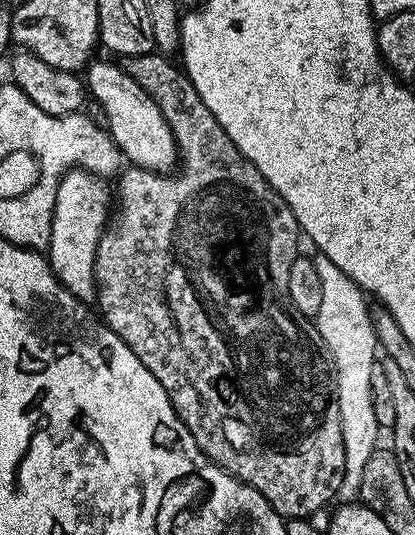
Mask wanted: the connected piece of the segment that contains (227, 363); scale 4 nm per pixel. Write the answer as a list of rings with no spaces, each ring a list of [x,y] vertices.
[[[157,51],[127,57],[123,61],[125,73],[131,75],[131,79],[135,79],[135,83],[139,83],[139,87],[143,87],[143,91],[151,95],[155,107],[163,111],[179,150],[179,164],[175,171],[168,175],[152,173],[149,169],[129,167],[126,168],[125,174],[122,172],[116,178],[118,181],[117,189],[115,185],[115,205],[121,210],[118,213],[116,210],[110,216],[105,233],[99,239],[93,272],[95,302],[97,301],[98,305],[96,308],[99,310],[101,320],[109,329],[115,331],[115,335],[119,335],[119,339],[123,339],[123,343],[127,343],[131,351],[135,351],[139,363],[143,363],[143,367],[147,367],[147,371],[151,371],[151,375],[159,379],[159,383],[167,391],[173,410],[177,412],[187,431],[191,431],[195,443],[209,456],[210,461],[220,465],[232,477],[237,477],[240,481],[246,481],[251,487],[255,487],[255,491],[262,493],[267,503],[271,503],[271,507],[283,519],[295,517],[309,519],[314,516],[312,513],[319,512],[333,496],[336,498],[340,494],[345,474],[345,448],[335,385],[332,380],[325,381],[324,375],[321,374],[321,368],[324,367],[325,361],[327,362],[321,336],[316,324],[298,309],[294,309],[289,301],[287,278],[291,272],[291,263],[295,263],[295,259],[299,256],[297,220],[291,207],[287,207],[284,199],[267,183],[267,179],[263,179],[261,172],[242,155],[239,147],[235,147],[227,131],[223,131],[219,119],[215,119],[207,103],[199,99],[189,78],[176,64],[173,66],[169,61],[172,60],[168,56]]]

